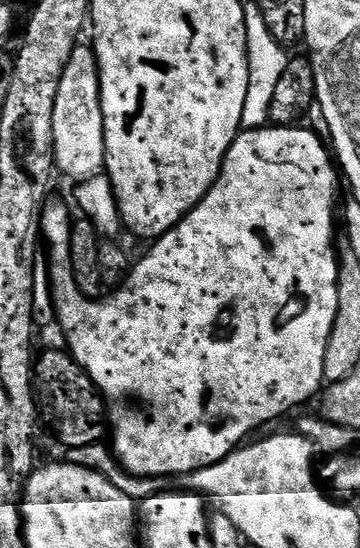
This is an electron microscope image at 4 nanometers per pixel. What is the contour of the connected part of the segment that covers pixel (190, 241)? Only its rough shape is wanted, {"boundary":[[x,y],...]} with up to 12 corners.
{"boundary":[[240,130],[115,291],[42,242],[118,462],[182,477],[320,394],[341,175]]}

